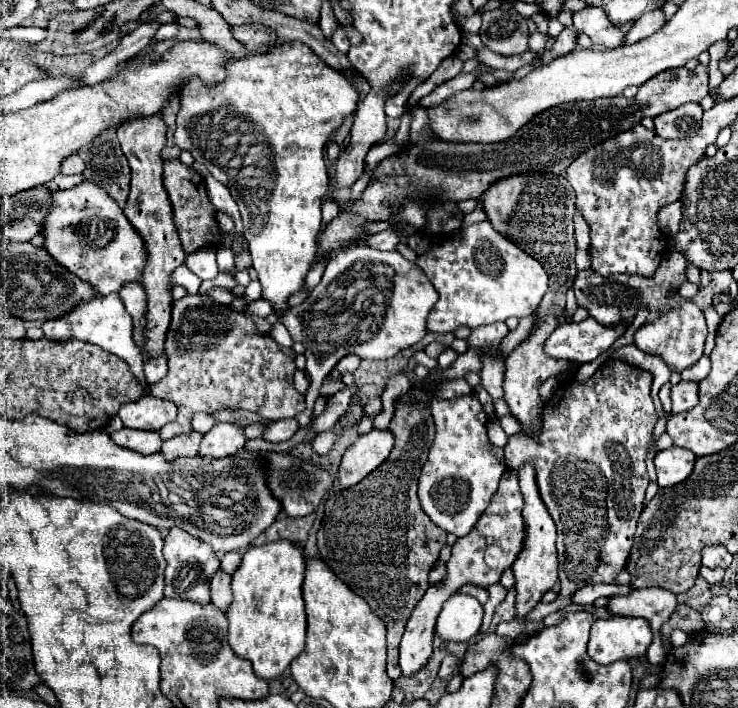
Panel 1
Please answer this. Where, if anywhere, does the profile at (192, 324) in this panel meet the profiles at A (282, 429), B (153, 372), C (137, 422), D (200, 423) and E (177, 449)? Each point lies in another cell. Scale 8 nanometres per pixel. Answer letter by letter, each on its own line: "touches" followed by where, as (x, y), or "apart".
A: touches (283, 418)
B: touches (166, 372)
C: touches (173, 404)
D: touches (194, 415)
E: touches (177, 435)

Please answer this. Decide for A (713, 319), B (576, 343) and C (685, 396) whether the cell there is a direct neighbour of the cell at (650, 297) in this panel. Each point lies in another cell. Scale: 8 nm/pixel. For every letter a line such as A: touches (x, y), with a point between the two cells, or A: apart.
A: apart
B: touches (608, 325)
C: apart

